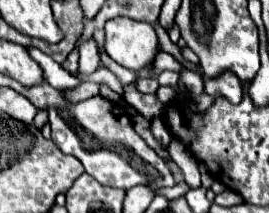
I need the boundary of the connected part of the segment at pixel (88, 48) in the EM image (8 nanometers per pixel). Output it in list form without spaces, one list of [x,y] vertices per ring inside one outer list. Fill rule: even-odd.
[[[89,40],[79,46],[79,74],[93,74],[95,68],[99,68],[99,52],[95,40]]]

